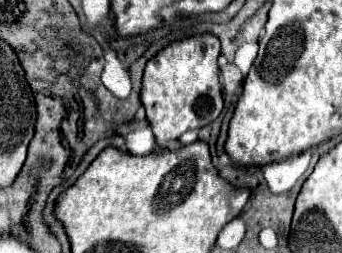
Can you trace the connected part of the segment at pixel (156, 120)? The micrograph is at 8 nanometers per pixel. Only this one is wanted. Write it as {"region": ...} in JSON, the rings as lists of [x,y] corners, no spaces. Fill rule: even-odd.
{"region":[[[202,33],[168,43],[146,63],[140,99],[146,109],[146,119],[156,135],[158,147],[166,147],[170,141],[176,141],[190,129],[212,123],[222,113],[224,99],[218,81],[218,55],[218,37],[212,33]]]}

